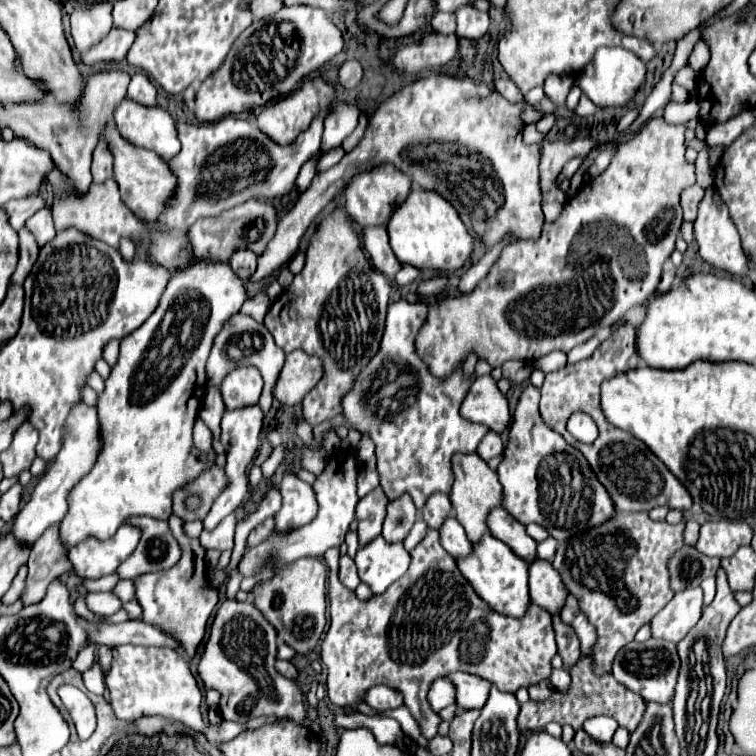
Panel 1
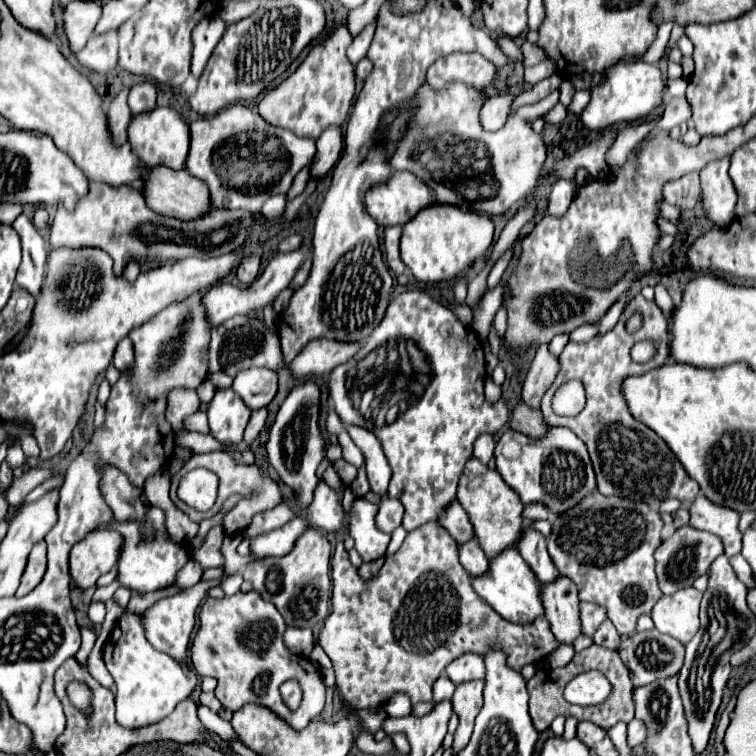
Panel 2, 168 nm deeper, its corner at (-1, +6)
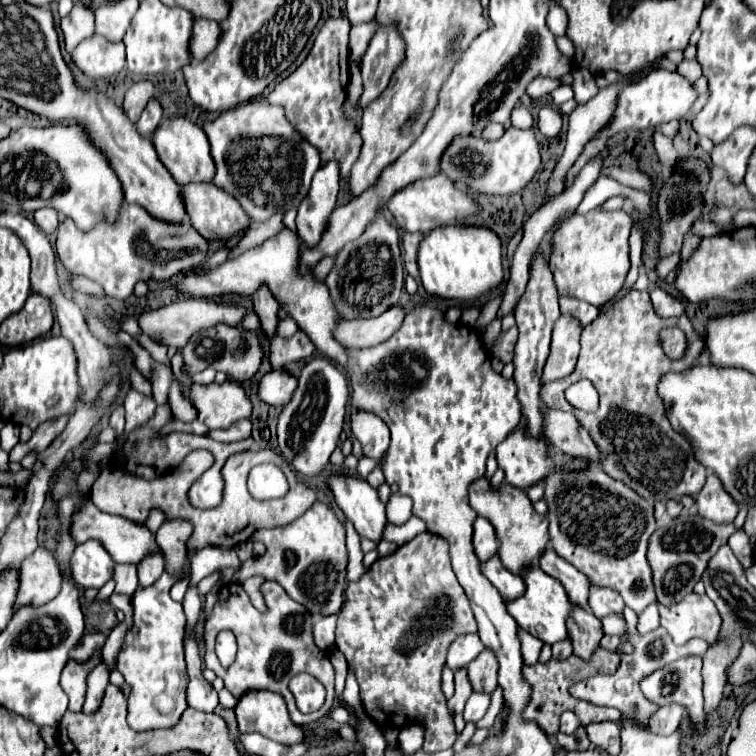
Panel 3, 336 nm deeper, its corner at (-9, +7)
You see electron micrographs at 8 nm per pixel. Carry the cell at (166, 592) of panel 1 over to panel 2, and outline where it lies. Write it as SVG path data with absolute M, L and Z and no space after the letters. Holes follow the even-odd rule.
M150 507L146 517L152 521L156 533L158 533L158 553L148 553L148 537L142 535L142 525L140 521L126 521L126 523L118 523L118 521L110 521L106 525L100 525L98 529L114 529L124 537L124 543L120 547L120 559L118 559L118 581L124 587L130 587L134 591L156 591L162 587L168 587L174 583L176 573L182 569L182 565L188 563L188 551L184 549L184 545L174 543L166 537L164 531L164 511L158 507Z

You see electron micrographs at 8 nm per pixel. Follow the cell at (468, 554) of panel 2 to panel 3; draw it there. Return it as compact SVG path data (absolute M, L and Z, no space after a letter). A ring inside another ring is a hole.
M492 556L486 562L480 562L480 572L484 572L484 576L492 582L492 586L502 594L504 600L512 600L524 594L524 582L520 576L508 572L502 564L498 556Z

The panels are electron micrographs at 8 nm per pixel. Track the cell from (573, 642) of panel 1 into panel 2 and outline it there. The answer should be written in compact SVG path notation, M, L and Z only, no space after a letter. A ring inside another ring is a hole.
M580 603L580 621L582 621L582 633L592 635L602 621L606 621L606 609L596 603Z

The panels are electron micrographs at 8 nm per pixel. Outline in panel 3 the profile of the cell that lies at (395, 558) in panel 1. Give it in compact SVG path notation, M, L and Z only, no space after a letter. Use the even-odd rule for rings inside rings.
M330 476L326 484L334 492L336 504L352 520L360 538L368 538L378 544L386 526L384 502L378 498L378 492L360 478Z

